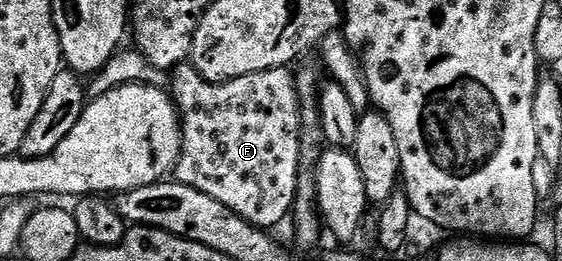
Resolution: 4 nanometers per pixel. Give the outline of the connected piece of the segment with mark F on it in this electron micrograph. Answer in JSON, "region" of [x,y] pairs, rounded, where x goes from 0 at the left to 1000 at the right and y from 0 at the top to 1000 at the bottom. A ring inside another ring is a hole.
{"region":[[[327,241],[311,253],[308,291],[301,310],[301,352],[311,391],[313,418],[319,421],[319,460],[326,483],[326,575],[319,598],[319,621],[308,651],[310,690],[320,693],[326,709],[343,716],[351,732],[358,732],[365,747],[372,747],[379,762],[386,762],[386,778],[400,778],[400,793],[407,793],[422,824],[429,824],[429,839],[436,839],[445,862],[456,862],[459,877],[488,881],[488,862],[496,862],[504,843],[520,828],[525,797],[525,751],[536,705],[532,682],[532,613],[539,602],[539,536],[543,513],[539,506],[539,425],[532,398],[532,330],[528,322],[527,284],[516,261],[480,264],[479,272],[464,272],[450,287],[436,287],[423,295],[413,310],[388,314],[368,310],[361,291],[347,268],[345,249]]]}

